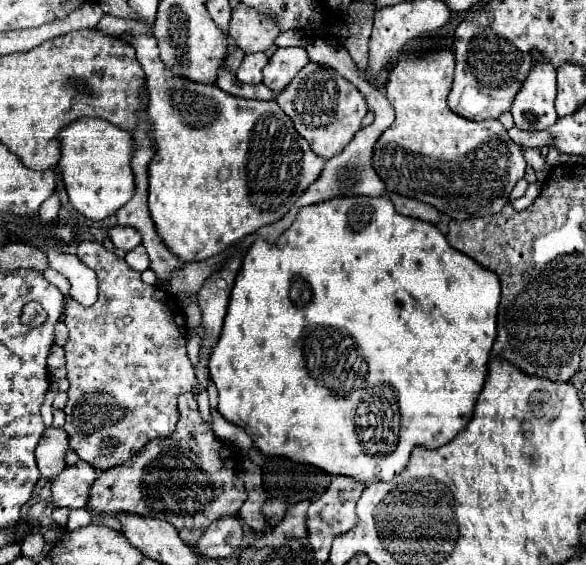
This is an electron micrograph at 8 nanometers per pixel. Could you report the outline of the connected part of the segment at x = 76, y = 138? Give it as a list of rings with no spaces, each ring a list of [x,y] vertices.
[[[81,118],[81,120],[69,124],[67,128],[63,128],[59,138],[61,138],[61,160],[59,160],[57,168],[63,176],[65,190],[69,194],[69,202],[73,204],[73,208],[79,214],[83,214],[89,220],[105,220],[107,216],[115,214],[121,206],[125,206],[133,198],[133,192],[135,192],[135,182],[133,182],[133,172],[131,172],[133,142],[131,142],[131,134],[127,130],[111,126],[107,120]]]

